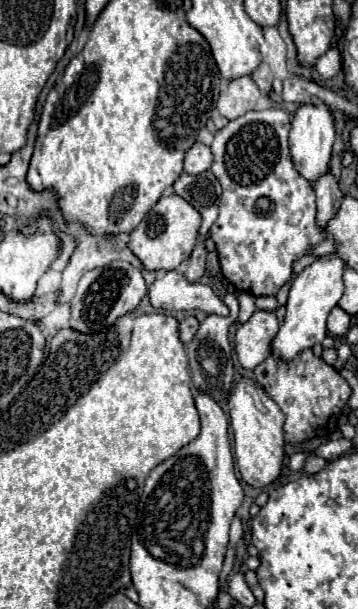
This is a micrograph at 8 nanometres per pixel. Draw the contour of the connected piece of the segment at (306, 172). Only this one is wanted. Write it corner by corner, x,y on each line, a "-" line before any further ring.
302,104
292,120
290,130
290,154
296,170
310,182
316,182
324,172
328,172
330,152
334,144
334,116
326,104

